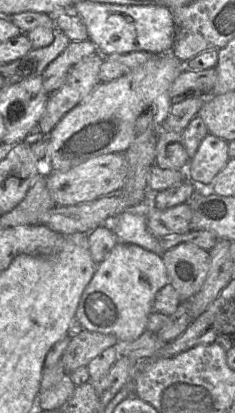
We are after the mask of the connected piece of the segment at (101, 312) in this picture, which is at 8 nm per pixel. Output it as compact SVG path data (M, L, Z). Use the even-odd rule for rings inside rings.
M117 242L106 258L97 265L85 288L76 311L83 329L116 337L118 341L133 341L147 330L157 292L170 278L162 255L136 244Z

